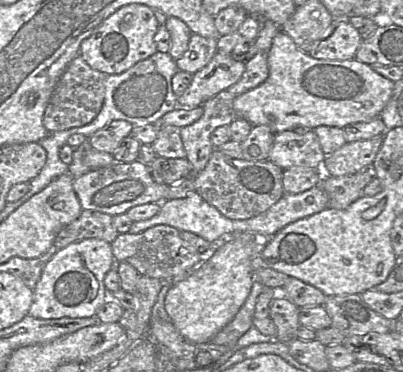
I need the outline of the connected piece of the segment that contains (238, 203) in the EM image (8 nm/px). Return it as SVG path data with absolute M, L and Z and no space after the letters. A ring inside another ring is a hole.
M215 148L206 165L195 177L195 191L222 215L245 220L273 206L283 195L283 169L271 160L248 161L231 158Z

